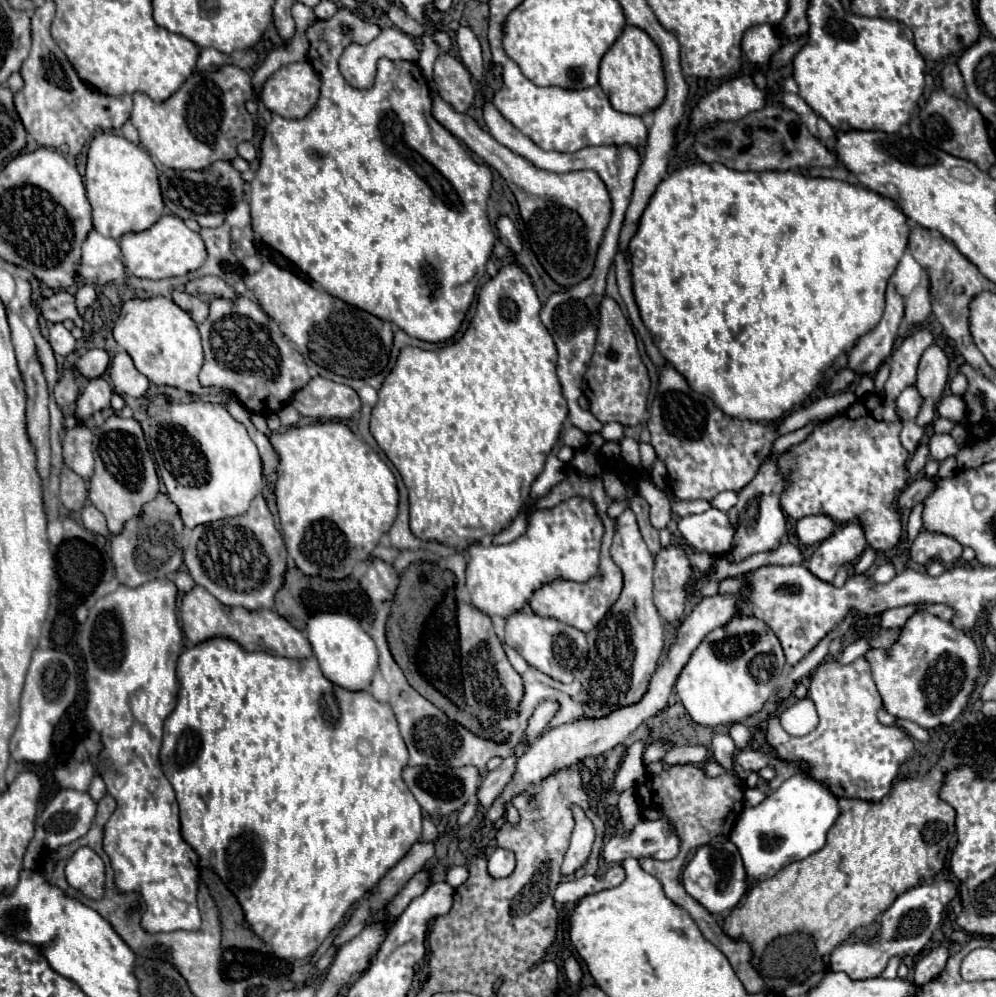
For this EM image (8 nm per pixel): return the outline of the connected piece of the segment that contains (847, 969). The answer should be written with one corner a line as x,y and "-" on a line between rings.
932,882
932,884
922,884
918,888
912,888
904,892
902,896
896,898
896,902
878,916
880,922
880,932
868,940
868,942
856,942
856,944
840,944
838,948
832,950
830,954
830,970
832,972
844,972
852,980
868,980
868,978
878,978
888,960
892,956
916,956
920,950
930,942
932,932
942,920
942,912
946,904
956,896
956,886
952,882

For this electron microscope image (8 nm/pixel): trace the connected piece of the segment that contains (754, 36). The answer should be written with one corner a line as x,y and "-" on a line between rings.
770,24
754,26
744,34
742,50
744,50
744,54
748,56
750,62
764,66
764,64
770,62
772,54
776,54
780,50
778,32

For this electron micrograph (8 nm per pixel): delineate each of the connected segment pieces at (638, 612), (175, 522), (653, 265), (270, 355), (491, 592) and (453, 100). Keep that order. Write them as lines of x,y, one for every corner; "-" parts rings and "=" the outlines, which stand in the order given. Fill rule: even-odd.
626,508
616,518
616,522
618,524
616,524
612,546
610,546
610,554
612,554
614,564
624,574
624,588
622,588
622,594
616,600
616,604
604,616
602,624
598,626
598,630
592,630
592,632
586,634
588,636
588,644
590,644
590,656
588,656
588,666
582,672
584,680
580,680
580,684
582,684
584,718
602,718
602,716
608,716
610,712
614,712
618,708
624,708
624,706
630,706
630,704
640,702
642,696
648,690
648,684
650,684
650,678
652,678
654,670
658,668
662,646
664,646
662,620
658,620
658,610
652,604
654,556
646,548
646,542
642,540
642,534
640,534
638,524
636,524
636,516
634,516
634,512
630,508
=
158,492
154,500
142,506
140,516
128,520
122,532
110,536
112,562
116,566
118,580
130,588
136,588
158,576
170,576
178,572
178,568
182,566
182,556
180,556
182,530
184,530
184,522
178,514
176,504
168,498
168,494
=
700,162
666,176
658,184
638,222
638,232
630,240
634,298
640,308
642,322
656,338
654,342
662,356
686,378
694,392
710,396
710,400
714,400
714,404
718,404
718,408
732,418
750,422
780,422
788,412
792,412
794,406
802,404
818,388
826,368
840,354
850,352
858,338
880,322
884,312
886,284
906,250
908,234
910,228
906,224
906,216
896,208
894,200
886,200
862,186
830,178
804,178
796,172
738,172
726,168
724,164
=
238,296
236,300
214,298
210,302
210,316
198,324
198,330
206,356
200,370
200,384
230,390
252,414
264,418
276,414
292,400
296,390
310,382
308,366
300,352
282,336
262,308
246,296
=
576,496
554,508
534,510
528,518
528,530
510,544
488,548
472,544
468,548
472,558
466,570
466,588
472,596
474,608
488,616
500,616
506,620
528,606
534,590
552,580
592,580
600,566
602,532
604,528
594,504
=
448,52
440,54
434,62
434,82
442,100
452,104
456,112
466,112
472,106
476,86
460,58

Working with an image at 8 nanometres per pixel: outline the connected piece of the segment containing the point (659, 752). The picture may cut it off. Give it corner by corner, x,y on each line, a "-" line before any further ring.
654,742
654,744
650,744
650,746
644,750
644,754
642,754
642,762
648,766
650,762
660,760
670,748
672,748
670,742

